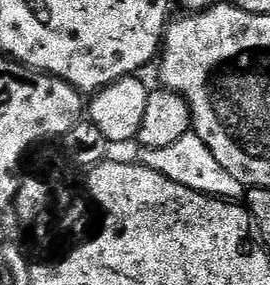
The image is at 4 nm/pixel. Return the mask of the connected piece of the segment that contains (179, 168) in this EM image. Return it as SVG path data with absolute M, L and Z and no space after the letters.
M187 132L184 136L180 136L174 144L168 144L168 148L156 148L155 150L144 148L135 140L121 143L117 150L117 157L121 161L136 162L152 168L156 172L168 176L168 180L176 180L176 184L184 184L184 188L192 188L196 192L213 198L238 200L243 197L242 182L228 176L228 172L224 168L220 168L220 164L212 156L212 152L208 152L204 140L200 140L200 136L196 133Z

